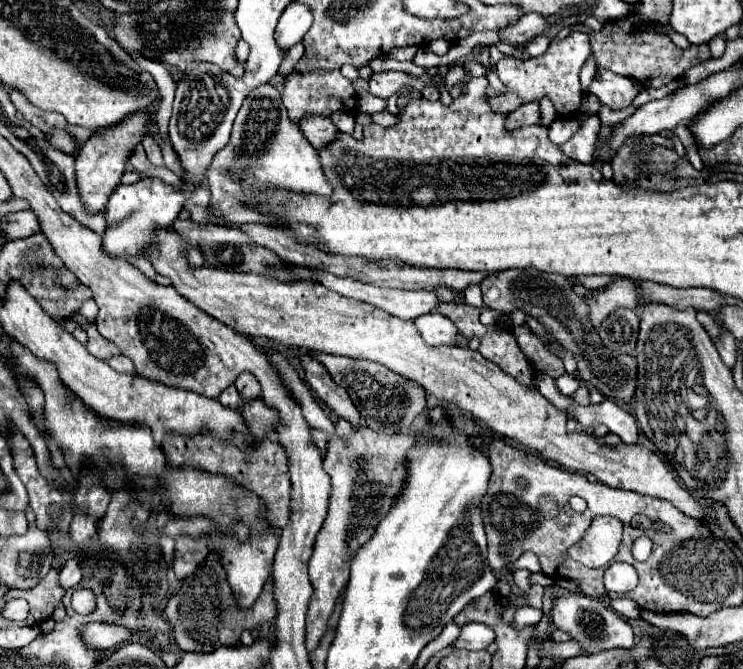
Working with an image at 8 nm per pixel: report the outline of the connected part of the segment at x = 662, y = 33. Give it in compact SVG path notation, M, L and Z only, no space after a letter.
M635 13L607 23L597 33L593 31L591 49L597 61L597 69L609 69L623 77L631 77L637 83L647 83L643 87L663 87L669 81L679 79L689 67L711 59L707 45L691 45L683 51L673 45L673 41L667 35L667 29L661 23L643 21Z

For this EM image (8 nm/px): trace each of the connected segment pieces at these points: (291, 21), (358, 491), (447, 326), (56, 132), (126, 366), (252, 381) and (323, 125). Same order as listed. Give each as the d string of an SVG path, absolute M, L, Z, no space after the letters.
M289 3L285 13L281 15L277 29L275 29L275 41L283 51L289 51L295 43L303 39L303 35L309 31L313 23L311 9L303 3Z
M277 351L271 355L273 363L281 369L281 375L285 377L285 385L295 395L295 399L303 407L303 415L309 421L313 429L321 429L329 435L329 449L325 453L325 471L331 477L331 499L329 499L329 511L327 519L317 535L315 549L309 561L309 577L313 583L313 597L307 611L307 651L313 651L319 645L319 639L327 631L327 621L333 613L335 601L339 593L345 589L345 583L349 581L349 563L359 551L363 543L371 539L375 533L377 523L387 515L393 501L399 497L403 489L403 479L407 473L405 455L415 445L413 435L385 435L377 433L369 427L359 427L353 431L351 437L339 437L335 433L335 423L327 417L327 413L319 407L319 403L313 399L307 385L299 379L295 369L287 363L283 355Z
M433 311L429 315L417 317L413 323L429 345L455 345L457 327L445 315Z
M53 129L53 135L49 135L47 137L55 147L59 147L63 153L73 153L75 151L75 141L73 141L73 137L69 137L65 131L61 131L61 129Z
M119 355L119 357L113 357L113 359L109 359L107 361L109 363L109 367L113 367L115 371L127 371L127 373L135 373L135 369L133 369L133 363L125 357L125 355Z
M241 373L235 381L235 387L237 387L237 391L245 403L249 403L261 395L261 387L259 387L257 379L249 373Z
M311 115L311 117L305 117L301 123L299 123L303 135L307 137L307 141L315 147L315 149L321 149L325 147L325 143L333 143L333 139L337 137L339 129L331 123L329 117L319 117L319 115Z

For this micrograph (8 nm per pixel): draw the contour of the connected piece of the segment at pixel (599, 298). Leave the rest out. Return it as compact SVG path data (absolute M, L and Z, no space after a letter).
M621 277L615 283L593 291L593 297L589 297L587 301L589 301L589 319L595 327L599 327L601 321L619 307L637 311L637 281Z

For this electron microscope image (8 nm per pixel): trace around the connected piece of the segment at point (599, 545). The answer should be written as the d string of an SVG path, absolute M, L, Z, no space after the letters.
M609 516L596 517L581 543L569 549L569 557L589 568L607 567L607 563L617 555L622 535L620 521Z

